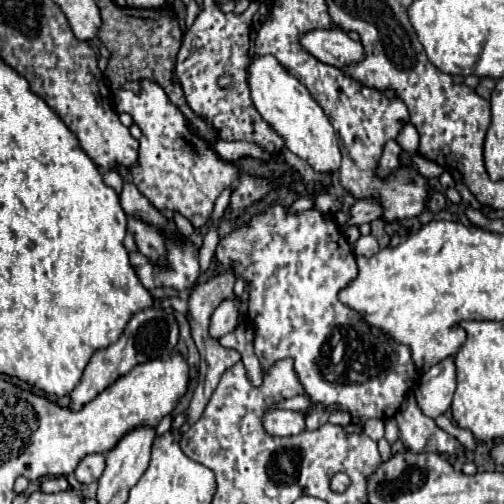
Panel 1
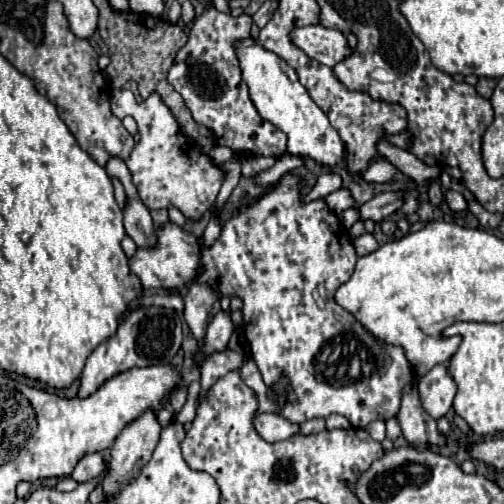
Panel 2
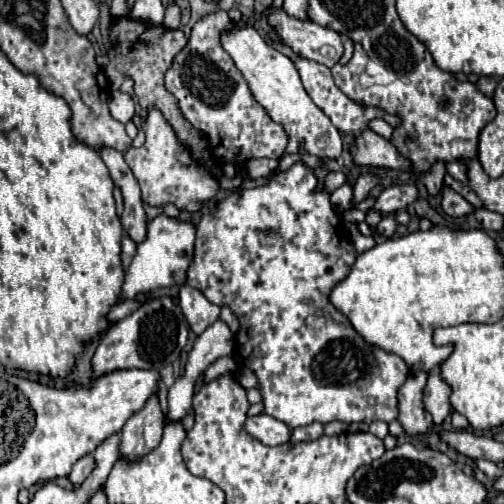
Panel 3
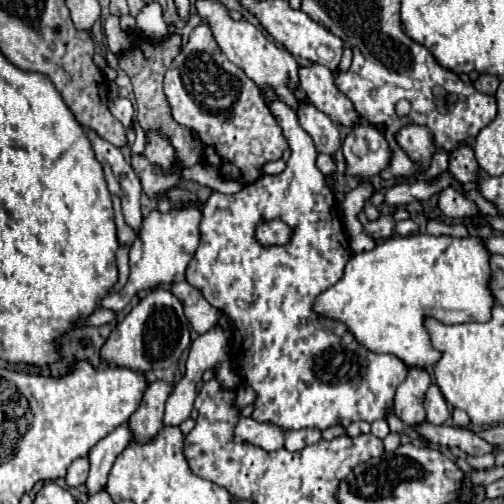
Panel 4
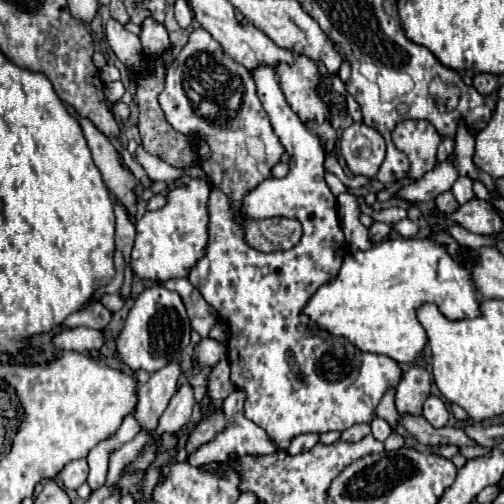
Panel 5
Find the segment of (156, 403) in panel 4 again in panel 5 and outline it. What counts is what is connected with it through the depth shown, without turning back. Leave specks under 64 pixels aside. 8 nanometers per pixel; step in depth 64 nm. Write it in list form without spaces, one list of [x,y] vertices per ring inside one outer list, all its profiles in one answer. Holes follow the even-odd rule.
[[[172,360],[166,368],[154,372],[146,384],[138,386],[138,406],[134,416],[144,432],[156,430],[158,418],[162,416],[170,398],[178,390],[178,376],[180,376],[180,366],[176,360]]]

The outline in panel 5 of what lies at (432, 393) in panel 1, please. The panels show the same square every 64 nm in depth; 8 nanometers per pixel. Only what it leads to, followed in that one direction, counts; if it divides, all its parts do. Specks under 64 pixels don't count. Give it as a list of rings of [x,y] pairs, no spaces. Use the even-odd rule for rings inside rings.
[[[430,394],[428,400],[424,402],[424,418],[426,418],[432,426],[442,428],[442,426],[446,426],[448,416],[450,416],[450,412],[448,412],[446,404],[442,402],[442,398]]]

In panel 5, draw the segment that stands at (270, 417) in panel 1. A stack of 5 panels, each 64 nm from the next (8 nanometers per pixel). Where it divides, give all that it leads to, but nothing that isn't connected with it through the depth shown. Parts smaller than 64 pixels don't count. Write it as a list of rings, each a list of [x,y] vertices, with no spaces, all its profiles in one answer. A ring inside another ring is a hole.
[[[234,390],[228,400],[224,400],[224,414],[226,414],[226,430],[222,434],[218,434],[210,444],[200,446],[194,454],[188,456],[188,462],[192,466],[202,466],[208,462],[222,462],[226,460],[230,454],[272,454],[276,452],[276,444],[272,442],[272,438],[264,432],[264,428],[260,428],[258,424],[254,424],[252,420],[248,420],[244,416],[244,390]]]

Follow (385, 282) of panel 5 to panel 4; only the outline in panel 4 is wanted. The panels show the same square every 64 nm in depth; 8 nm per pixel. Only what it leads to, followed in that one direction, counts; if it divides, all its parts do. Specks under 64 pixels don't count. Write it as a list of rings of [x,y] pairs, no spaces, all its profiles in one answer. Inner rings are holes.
[[[396,236],[376,244],[374,250],[354,254],[344,276],[316,298],[314,310],[344,322],[368,350],[394,354],[406,366],[430,368],[442,352],[432,348],[424,320],[436,318],[442,324],[488,322],[496,304],[490,278],[490,252],[480,236]]]

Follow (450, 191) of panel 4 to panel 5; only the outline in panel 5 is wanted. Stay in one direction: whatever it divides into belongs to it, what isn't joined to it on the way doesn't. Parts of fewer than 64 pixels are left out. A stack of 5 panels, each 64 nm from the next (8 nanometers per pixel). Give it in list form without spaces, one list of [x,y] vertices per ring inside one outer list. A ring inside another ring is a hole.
[[[448,190],[448,192],[442,192],[438,198],[436,198],[436,208],[440,210],[440,212],[444,212],[444,214],[452,214],[452,212],[456,212],[458,210],[458,202],[456,202],[456,198],[454,198],[454,194]]]

